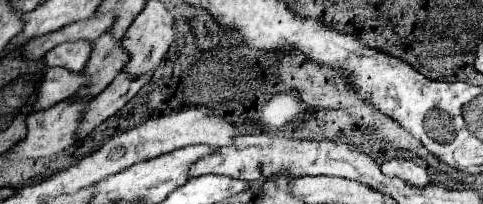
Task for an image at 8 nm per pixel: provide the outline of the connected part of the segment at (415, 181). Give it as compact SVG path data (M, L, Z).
M392 159L382 163L380 169L386 177L398 177L412 187L426 187L430 183L428 173L412 159Z

